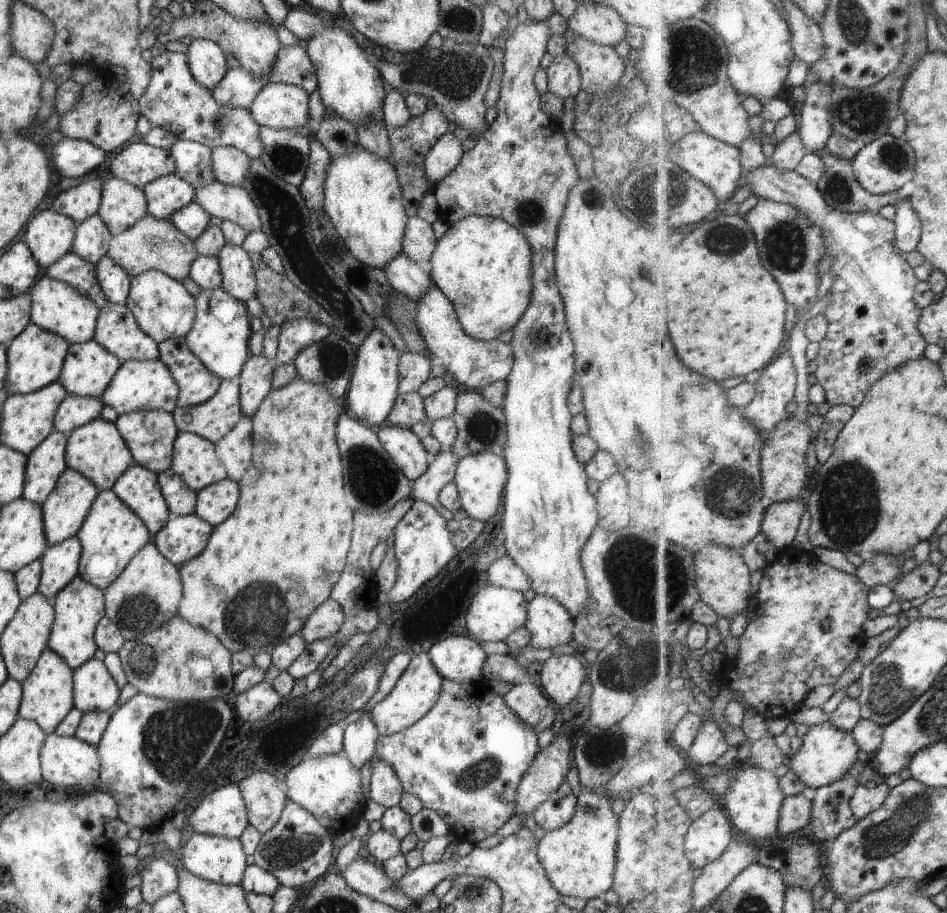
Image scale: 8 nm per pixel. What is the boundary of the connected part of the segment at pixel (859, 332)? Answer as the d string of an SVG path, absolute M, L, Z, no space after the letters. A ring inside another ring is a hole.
M771 162L754 170L745 171L742 182L747 184L752 194L760 200L768 199L789 204L805 213L815 226L823 230L823 236L827 240L827 256L832 257L833 282L829 290L829 302L822 312L827 318L829 331L827 337L819 343L820 349L815 359L817 370L814 375L816 384L823 386L830 407L850 405L855 409L859 408L878 380L889 372L901 368L909 360L925 358L925 348L928 345L926 337L919 330L923 308L915 302L915 291L919 281L913 266L895 252L894 222L871 210L863 210L855 214L841 212L823 198L823 194L811 180L796 171L779 172Z

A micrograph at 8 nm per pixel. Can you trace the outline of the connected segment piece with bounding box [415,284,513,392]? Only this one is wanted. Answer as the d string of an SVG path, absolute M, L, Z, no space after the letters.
M431 284L427 292L415 300L415 324L425 348L453 376L455 383L478 392L495 380L507 378L513 363L509 344L503 344L497 339L481 341L466 336L447 296L435 284Z

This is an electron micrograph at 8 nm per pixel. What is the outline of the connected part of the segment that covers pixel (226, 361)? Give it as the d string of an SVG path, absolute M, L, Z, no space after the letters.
M221 286L201 289L194 297L195 314L189 332L185 334L187 348L200 360L212 375L221 379L236 379L243 363L248 359L250 315L243 302L233 299Z

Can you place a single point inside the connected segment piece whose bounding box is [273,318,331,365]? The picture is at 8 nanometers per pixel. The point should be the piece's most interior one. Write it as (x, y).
(298, 333)

